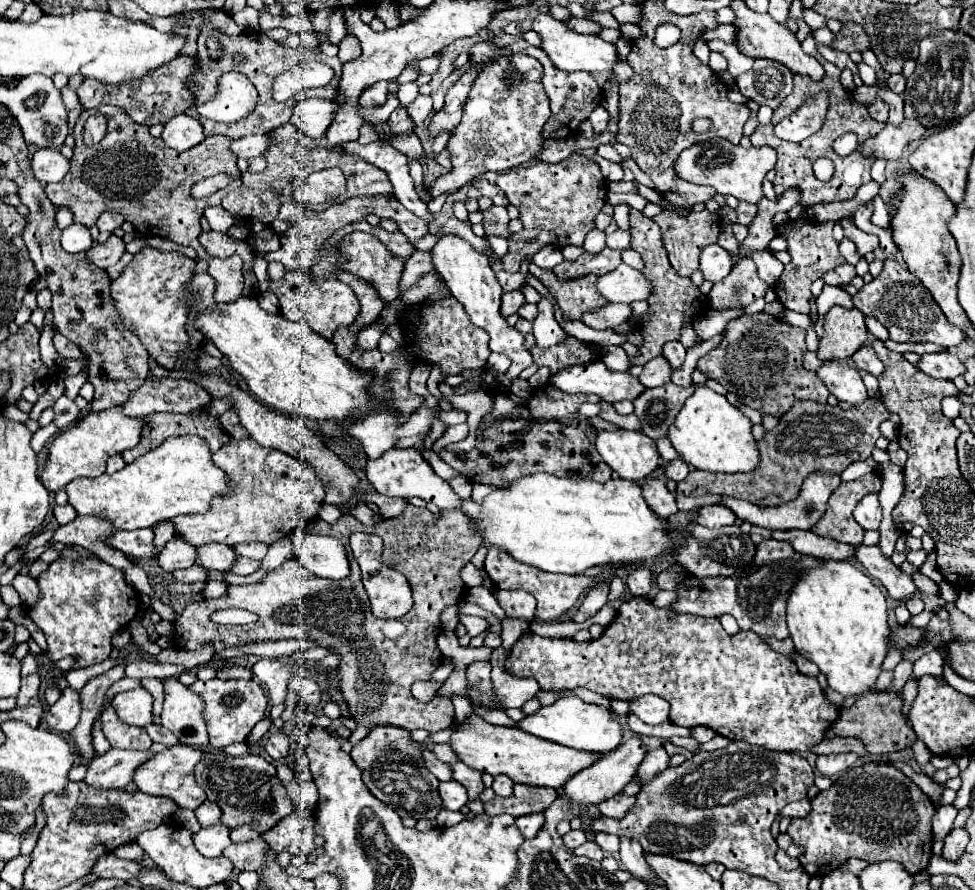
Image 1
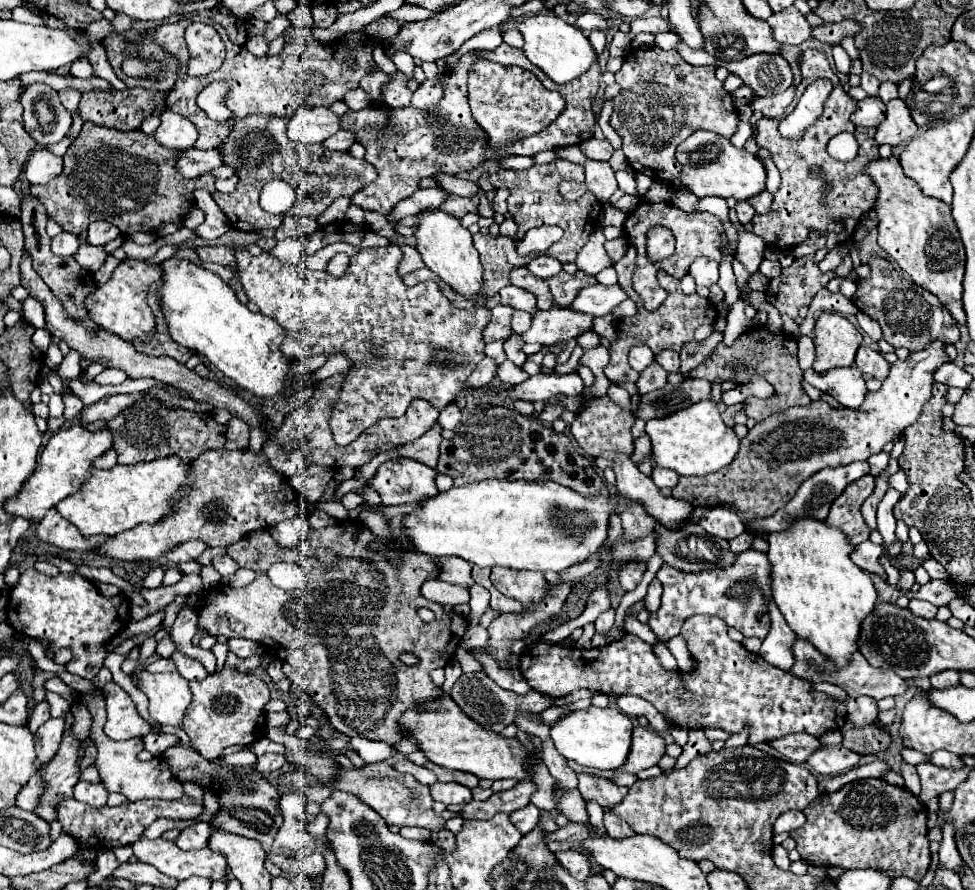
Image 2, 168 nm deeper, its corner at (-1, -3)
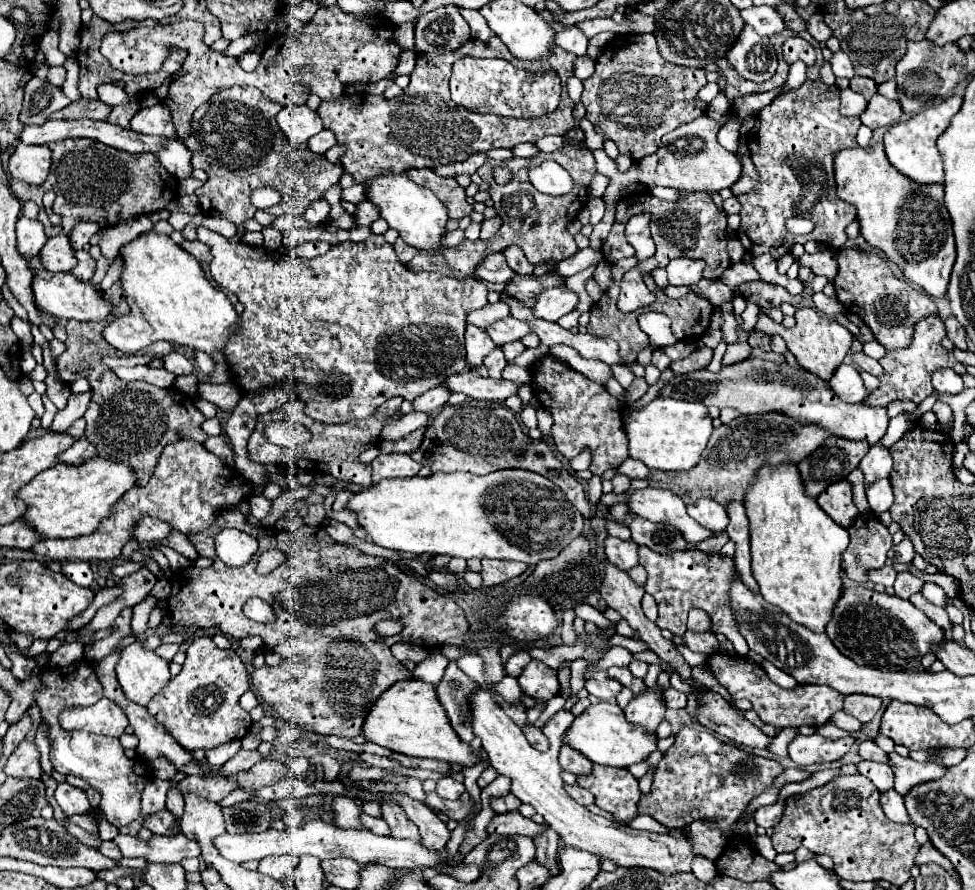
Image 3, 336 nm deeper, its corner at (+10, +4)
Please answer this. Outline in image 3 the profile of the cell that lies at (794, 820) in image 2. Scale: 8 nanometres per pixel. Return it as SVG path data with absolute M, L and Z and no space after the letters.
M777 801L777 803L773 803L773 805L769 805L769 807L761 807L761 809L757 809L757 813L755 813L755 823L759 825L759 827L775 827L779 821L781 821L781 815L783 815L783 809L785 809L785 803L783 801Z

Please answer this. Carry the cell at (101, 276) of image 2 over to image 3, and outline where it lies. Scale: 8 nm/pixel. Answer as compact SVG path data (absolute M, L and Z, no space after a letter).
M75 251L75 259L77 259L77 265L73 271L69 271L73 277L79 277L79 281L89 281L93 277L93 271L95 271L95 261L91 259L91 255L87 251Z

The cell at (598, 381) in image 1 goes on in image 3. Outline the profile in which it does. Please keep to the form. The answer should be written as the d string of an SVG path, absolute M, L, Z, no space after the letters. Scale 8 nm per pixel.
M461 371L445 379L445 387L451 393L463 393L477 401L505 401L519 391L519 385L511 385L505 379L485 379L475 371Z

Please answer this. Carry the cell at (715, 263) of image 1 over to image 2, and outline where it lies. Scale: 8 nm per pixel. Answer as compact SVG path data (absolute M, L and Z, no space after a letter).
M698 258L690 266L690 276L696 280L698 286L712 286L718 282L718 276L720 276L718 262L710 258Z

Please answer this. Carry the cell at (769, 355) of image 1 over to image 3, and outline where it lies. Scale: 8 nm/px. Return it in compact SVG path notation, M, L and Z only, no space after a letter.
M701 347L701 349L697 349L697 351L693 351L689 357L679 359L679 361L673 361L673 363L671 363L671 369L673 369L675 375L699 371L699 369L703 369L703 367L709 365L711 357L713 357L713 351L707 349L707 347Z

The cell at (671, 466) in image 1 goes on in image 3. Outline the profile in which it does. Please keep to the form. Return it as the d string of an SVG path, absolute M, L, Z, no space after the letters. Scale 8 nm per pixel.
M627 459L623 461L619 467L617 467L617 473L619 475L625 475L629 479L645 479L647 477L647 467L641 463L641 461L635 461L635 459Z

